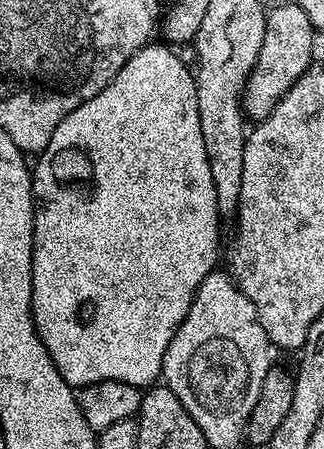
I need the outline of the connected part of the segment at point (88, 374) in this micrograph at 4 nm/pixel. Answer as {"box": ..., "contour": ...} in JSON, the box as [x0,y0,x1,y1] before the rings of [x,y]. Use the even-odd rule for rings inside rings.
{"box":[31,43,221,387],"contour":[[[148,43],[143,48],[131,56],[129,63],[125,63],[125,67],[121,67],[121,71],[117,71],[117,75],[105,88],[97,95],[93,95],[93,99],[89,99],[85,103],[81,103],[81,107],[77,107],[71,112],[65,120],[51,133],[51,138],[43,152],[38,154],[36,163],[33,165],[33,176],[31,178],[31,196],[35,202],[35,234],[33,235],[33,291],[31,292],[31,318],[35,320],[35,332],[38,333],[41,343],[45,343],[45,347],[49,351],[49,355],[53,359],[53,363],[57,367],[57,371],[67,382],[73,387],[82,387],[84,385],[92,385],[93,383],[101,383],[102,381],[120,381],[121,383],[129,383],[140,387],[154,386],[160,380],[163,371],[163,360],[165,359],[165,351],[169,347],[169,343],[173,339],[173,335],[177,331],[177,327],[181,327],[181,323],[185,319],[185,315],[189,311],[189,307],[193,303],[196,291],[201,287],[201,283],[205,279],[205,275],[216,272],[218,263],[221,261],[221,249],[219,253],[219,223],[221,216],[218,211],[217,191],[214,190],[212,172],[209,171],[209,161],[206,159],[204,140],[201,137],[200,116],[198,115],[198,87],[196,85],[196,74],[178,57],[176,50],[167,43]]]}

